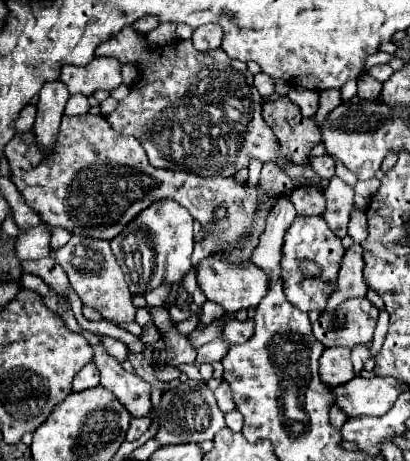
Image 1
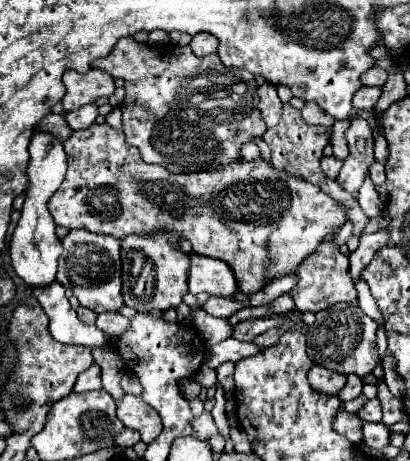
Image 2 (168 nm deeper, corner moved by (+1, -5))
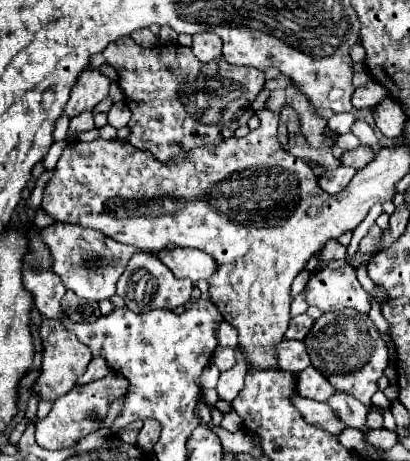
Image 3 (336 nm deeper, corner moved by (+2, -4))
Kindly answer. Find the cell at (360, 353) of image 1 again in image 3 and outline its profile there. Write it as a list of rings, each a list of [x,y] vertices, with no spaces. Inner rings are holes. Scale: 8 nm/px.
[[[335,393],[329,401],[329,407],[337,413],[337,417],[341,419],[341,423],[345,423],[345,427],[355,427],[363,433],[367,433],[367,407],[357,401],[353,395],[347,393]]]

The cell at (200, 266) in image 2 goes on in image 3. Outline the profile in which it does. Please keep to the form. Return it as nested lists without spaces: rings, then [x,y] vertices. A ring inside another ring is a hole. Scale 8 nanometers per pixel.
[[[175,247],[175,249],[161,249],[157,251],[159,259],[173,271],[175,277],[187,277],[191,281],[199,279],[209,279],[217,265],[213,263],[213,257],[203,253],[201,249],[185,249],[185,247]]]

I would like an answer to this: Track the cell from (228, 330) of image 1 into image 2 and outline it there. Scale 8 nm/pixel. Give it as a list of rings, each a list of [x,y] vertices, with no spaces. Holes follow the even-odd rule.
[[[274,328],[274,330],[268,330],[268,332],[264,332],[264,334],[260,334],[260,336],[256,336],[254,338],[254,344],[258,344],[260,348],[266,348],[266,346],[274,346],[276,342],[278,342],[278,330]]]

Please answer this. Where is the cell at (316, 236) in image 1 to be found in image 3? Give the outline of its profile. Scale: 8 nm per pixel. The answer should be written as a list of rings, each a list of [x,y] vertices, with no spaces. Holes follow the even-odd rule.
[[[331,261],[317,275],[311,275],[311,279],[305,287],[305,297],[307,297],[309,305],[319,307],[323,313],[355,309],[363,315],[369,315],[369,311],[371,311],[371,295],[361,287],[361,283],[357,281],[355,269],[347,261]]]

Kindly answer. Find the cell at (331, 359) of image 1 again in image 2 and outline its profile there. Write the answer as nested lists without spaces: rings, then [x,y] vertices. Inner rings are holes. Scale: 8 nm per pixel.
[[[312,366],[312,370],[308,372],[308,382],[316,392],[324,392],[324,394],[338,394],[342,390],[342,386],[346,384],[346,376],[338,374],[338,372],[330,372],[330,368],[322,368],[322,366]]]

